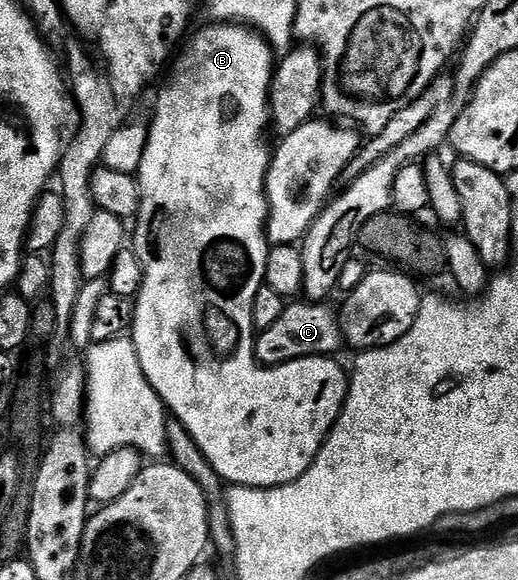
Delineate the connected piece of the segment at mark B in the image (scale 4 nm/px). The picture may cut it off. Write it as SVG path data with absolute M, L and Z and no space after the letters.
M207 23L204 29L193 33L182 42L181 48L170 62L171 78L155 101L155 114L152 115L151 121L149 120L147 142L137 170L139 211L133 221L133 226L135 225L133 248L143 268L143 282L133 301L133 320L129 325L129 336L135 345L137 359L141 361L141 371L145 371L145 379L149 379L153 391L162 399L168 414L181 422L185 431L189 431L189 435L195 440L197 447L213 467L213 471L217 471L217 475L231 485L272 489L278 485L293 483L301 475L305 475L307 468L315 461L336 419L339 418L339 412L343 410L349 377L345 369L331 357L302 357L284 365L266 367L260 367L255 360L255 346L249 343L249 337L247 341L248 326L246 324L243 326L239 322L239 301L250 303L253 295L257 295L260 285L263 284L265 259L269 248L265 234L267 222L265 188L272 150L269 145L267 149L266 143L263 142L263 128L268 128L269 125L273 49L254 29L238 23Z

